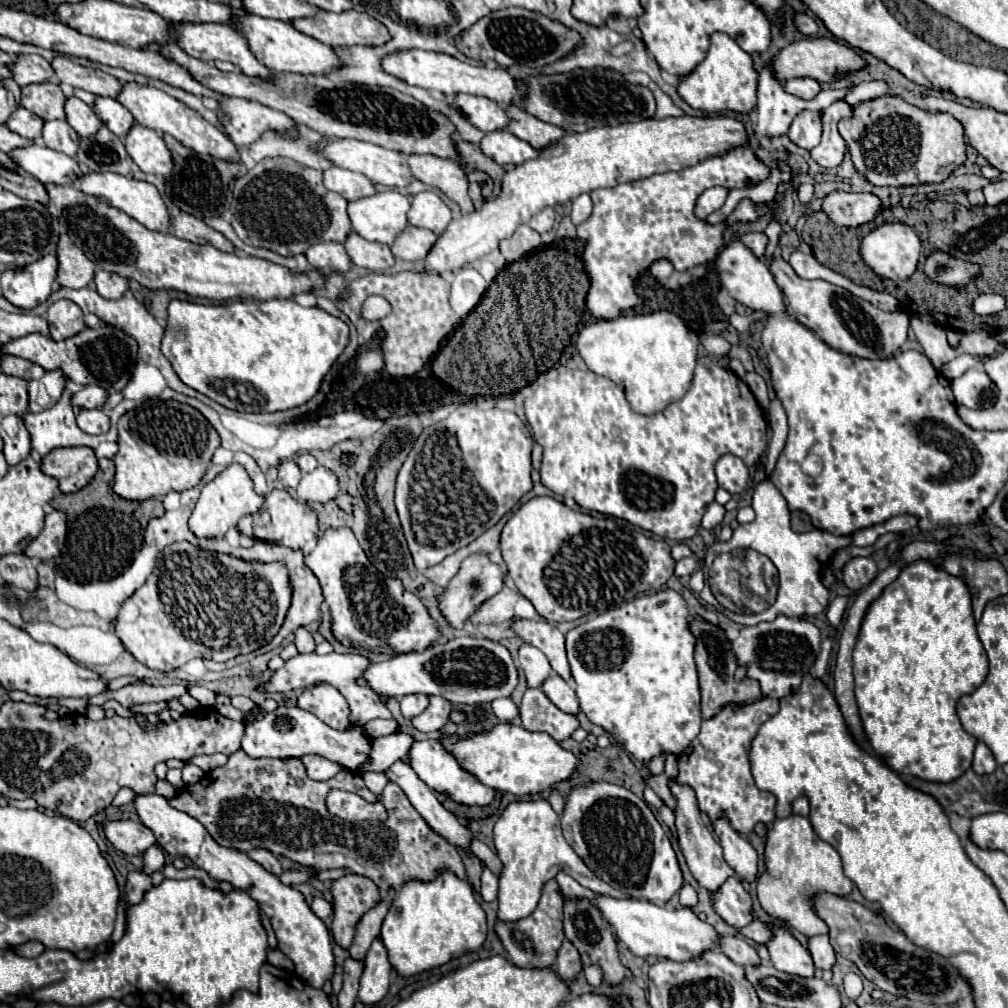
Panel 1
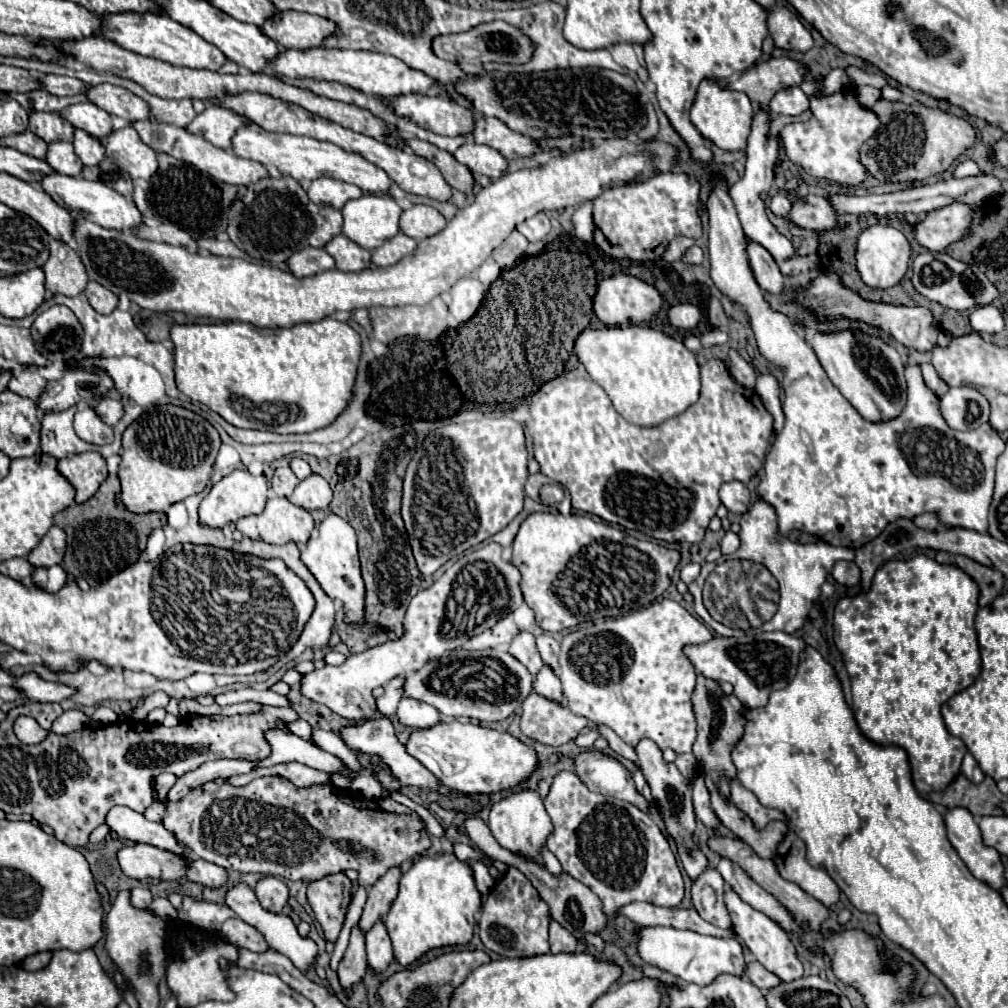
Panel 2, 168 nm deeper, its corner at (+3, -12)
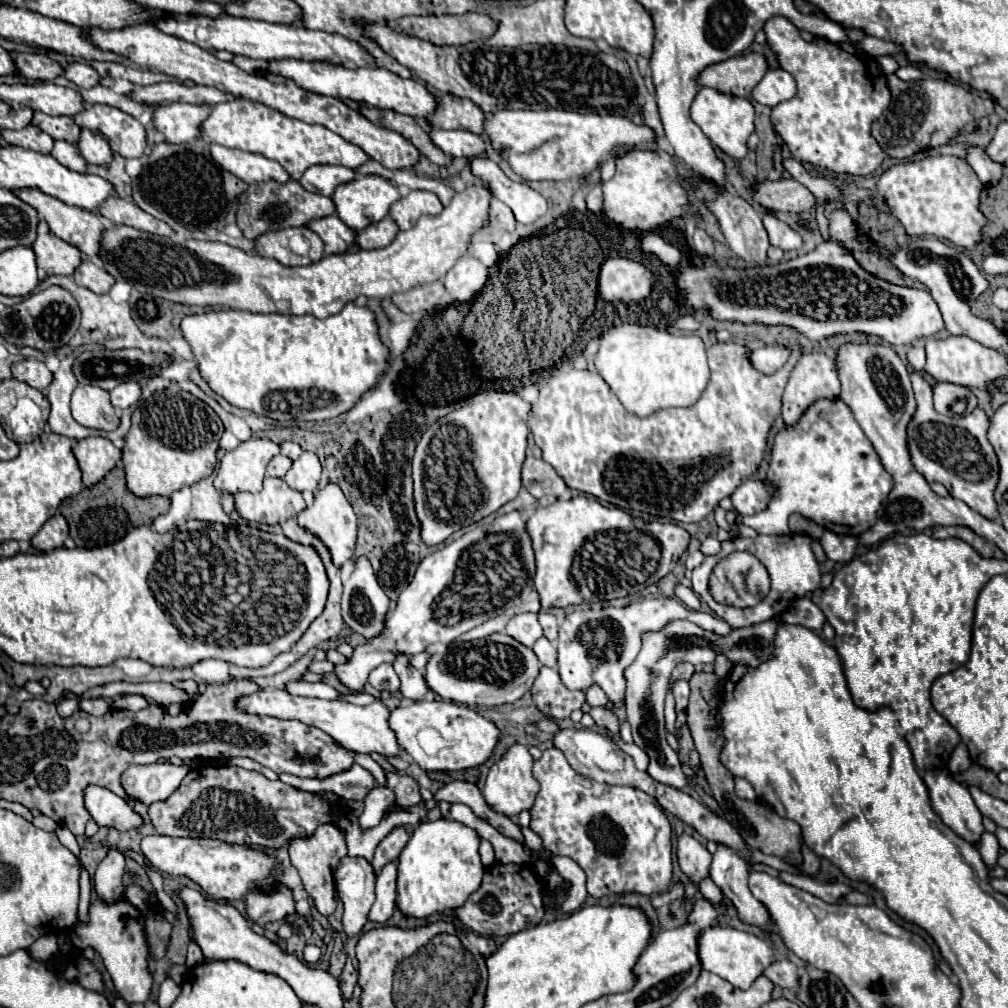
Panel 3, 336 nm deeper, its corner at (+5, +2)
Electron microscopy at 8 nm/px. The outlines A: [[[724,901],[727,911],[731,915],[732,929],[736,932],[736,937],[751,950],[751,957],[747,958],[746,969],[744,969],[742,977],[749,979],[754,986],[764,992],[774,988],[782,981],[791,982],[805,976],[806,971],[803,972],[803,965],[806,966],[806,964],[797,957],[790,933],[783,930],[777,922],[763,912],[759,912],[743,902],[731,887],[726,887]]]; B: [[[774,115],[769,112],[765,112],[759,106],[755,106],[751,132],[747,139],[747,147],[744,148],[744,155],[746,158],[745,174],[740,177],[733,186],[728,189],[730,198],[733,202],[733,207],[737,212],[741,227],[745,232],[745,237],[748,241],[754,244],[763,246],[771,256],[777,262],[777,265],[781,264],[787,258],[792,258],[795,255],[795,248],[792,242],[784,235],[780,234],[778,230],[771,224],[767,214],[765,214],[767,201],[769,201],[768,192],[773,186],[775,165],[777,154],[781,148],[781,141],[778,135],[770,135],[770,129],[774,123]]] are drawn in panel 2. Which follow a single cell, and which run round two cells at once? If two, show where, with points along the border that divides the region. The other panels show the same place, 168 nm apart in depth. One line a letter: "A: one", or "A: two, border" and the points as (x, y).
A: two, border (750, 957), (756, 959), (782, 980)
B: one

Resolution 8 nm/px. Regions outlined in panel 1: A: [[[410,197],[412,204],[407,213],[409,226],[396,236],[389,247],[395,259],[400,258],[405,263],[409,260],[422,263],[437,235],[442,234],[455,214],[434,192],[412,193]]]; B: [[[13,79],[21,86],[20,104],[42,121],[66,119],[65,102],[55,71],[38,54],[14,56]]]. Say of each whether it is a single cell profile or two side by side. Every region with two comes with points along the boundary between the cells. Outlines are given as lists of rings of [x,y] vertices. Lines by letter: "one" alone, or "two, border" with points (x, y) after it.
A: two, border (409, 225), (429, 229), (436, 235)
B: two, border (55, 81), (48, 80), (30, 83), (21, 87)

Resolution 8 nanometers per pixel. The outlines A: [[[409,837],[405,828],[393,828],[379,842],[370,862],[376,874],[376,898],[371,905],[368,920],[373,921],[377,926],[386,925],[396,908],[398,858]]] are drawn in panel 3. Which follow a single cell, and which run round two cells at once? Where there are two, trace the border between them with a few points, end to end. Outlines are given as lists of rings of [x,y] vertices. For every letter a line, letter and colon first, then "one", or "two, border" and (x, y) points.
A: two, border (397, 861), (389, 861), (378, 872), (378, 875)

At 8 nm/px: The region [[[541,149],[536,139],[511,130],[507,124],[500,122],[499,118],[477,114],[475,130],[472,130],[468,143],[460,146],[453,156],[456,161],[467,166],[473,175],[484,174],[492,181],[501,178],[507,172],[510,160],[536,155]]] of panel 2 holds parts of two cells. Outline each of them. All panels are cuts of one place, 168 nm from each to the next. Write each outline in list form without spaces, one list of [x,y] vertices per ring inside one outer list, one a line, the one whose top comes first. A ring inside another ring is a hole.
[[[477,114],[475,130],[472,130],[469,140],[499,150],[508,161],[536,155],[542,149],[536,139],[511,130],[499,118],[484,114]]]
[[[472,140],[453,153],[456,161],[467,166],[471,173],[488,176],[490,181],[501,178],[507,172],[509,161],[499,150],[477,144]]]

